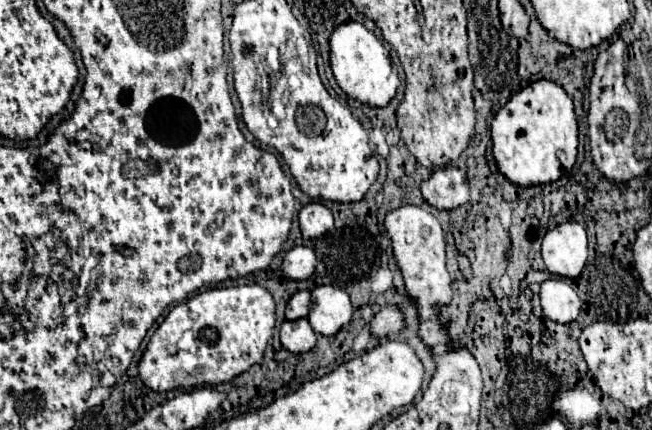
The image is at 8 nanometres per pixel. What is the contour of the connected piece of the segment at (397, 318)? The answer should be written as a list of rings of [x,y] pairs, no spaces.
[[[386,304],[378,314],[374,314],[370,322],[370,332],[378,338],[400,332],[402,328],[406,328],[406,318],[398,304]]]

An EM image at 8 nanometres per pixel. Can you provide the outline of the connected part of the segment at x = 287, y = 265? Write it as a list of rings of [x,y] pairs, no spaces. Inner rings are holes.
[[[294,246],[292,250],[286,252],[280,270],[288,280],[306,280],[312,276],[314,266],[316,266],[314,250],[306,246]]]

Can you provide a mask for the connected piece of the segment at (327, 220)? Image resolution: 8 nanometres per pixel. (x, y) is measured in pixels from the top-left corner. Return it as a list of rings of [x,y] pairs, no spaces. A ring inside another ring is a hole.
[[[320,202],[306,204],[300,210],[300,230],[304,238],[320,238],[322,234],[334,230],[332,212]]]

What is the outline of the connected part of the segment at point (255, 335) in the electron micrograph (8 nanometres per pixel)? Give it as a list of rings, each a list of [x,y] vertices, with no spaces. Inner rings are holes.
[[[260,284],[214,288],[190,296],[186,302],[174,306],[152,334],[140,360],[142,382],[152,390],[166,392],[180,386],[214,386],[232,380],[262,360],[266,344],[274,334],[274,308],[272,294]],[[186,330],[194,330],[196,334],[198,350],[194,354],[178,348],[178,338]]]

